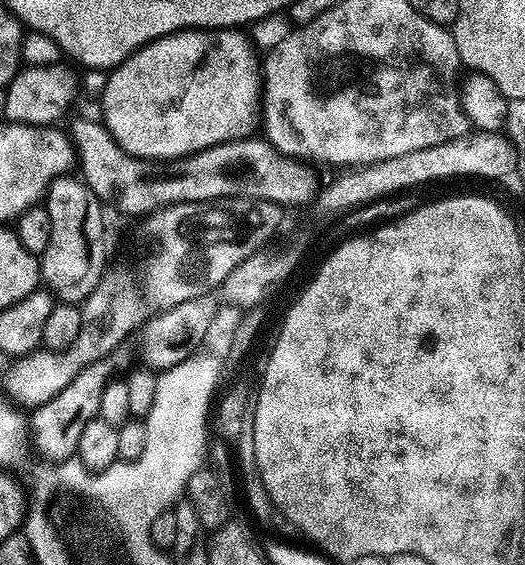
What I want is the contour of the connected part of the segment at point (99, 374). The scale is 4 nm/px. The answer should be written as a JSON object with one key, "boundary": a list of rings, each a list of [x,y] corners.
{"boundary":[[[110,361],[94,362],[91,366],[86,366],[53,400],[49,400],[44,406],[38,407],[39,419],[33,422],[33,426],[39,429],[39,438],[43,441],[43,446],[48,450],[48,455],[54,459],[62,460],[70,458],[78,451],[81,432],[85,432],[85,424],[89,420],[99,417],[101,408],[101,392],[107,387],[109,379],[112,377]]]}

